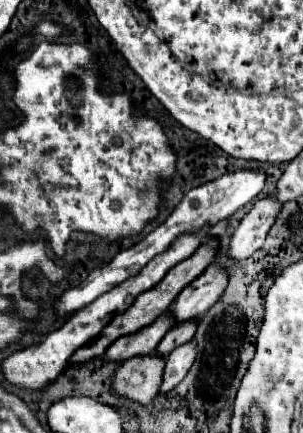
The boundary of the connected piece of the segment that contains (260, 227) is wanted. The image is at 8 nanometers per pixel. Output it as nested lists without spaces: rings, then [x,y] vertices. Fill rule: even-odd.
[[[267,196],[267,198],[259,200],[253,206],[253,210],[241,220],[239,228],[231,236],[227,256],[241,262],[241,260],[249,258],[255,250],[259,250],[265,242],[269,228],[275,222],[279,208],[281,208],[281,204],[277,202],[277,198]]]

